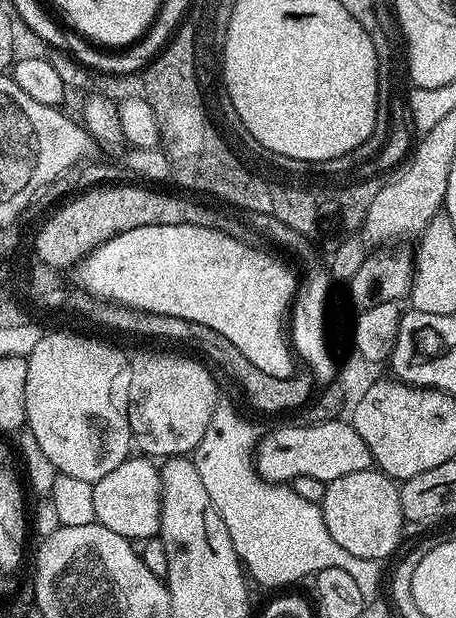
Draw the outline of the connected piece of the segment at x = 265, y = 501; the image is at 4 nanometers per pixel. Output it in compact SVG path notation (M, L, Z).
M226 401L219 402L212 413L212 421L208 421L208 429L204 429L204 437L200 445L192 453L196 469L200 473L200 481L204 481L204 489L208 489L208 497L212 497L212 505L216 505L216 513L228 525L228 537L232 537L232 545L236 549L242 566L249 578L266 587L286 587L289 583L298 583L301 579L309 580L324 569L344 569L344 573L356 580L363 600L370 601L384 591L383 564L377 559L352 557L348 549L336 545L332 533L328 533L328 525L324 525L321 506L306 501L293 491L290 485L271 485L263 479L254 466L254 456L260 431L257 431L240 412L229 407Z

